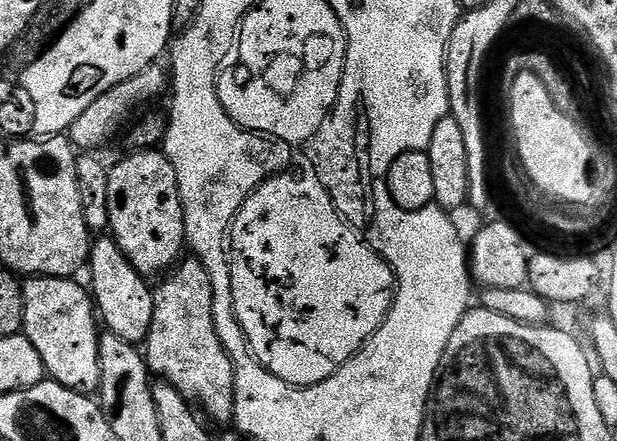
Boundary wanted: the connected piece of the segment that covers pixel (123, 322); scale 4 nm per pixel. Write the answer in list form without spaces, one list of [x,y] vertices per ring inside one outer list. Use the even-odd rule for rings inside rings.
[[[107,234],[100,235],[92,243],[91,255],[87,257],[86,267],[91,268],[89,291],[93,297],[93,303],[102,327],[125,342],[136,346],[142,345],[149,334],[149,326],[153,326],[153,298],[155,294],[152,285],[147,285],[150,283],[131,265],[129,258],[125,258],[121,246],[117,246],[117,242]]]

